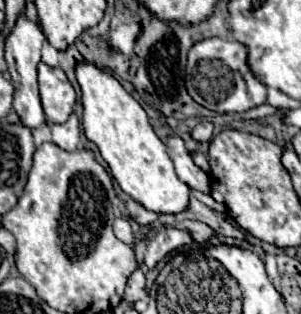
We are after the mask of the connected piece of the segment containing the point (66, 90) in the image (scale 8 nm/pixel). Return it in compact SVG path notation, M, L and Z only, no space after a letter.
M39 64L39 94L49 124L65 122L75 108L75 90L61 68Z

